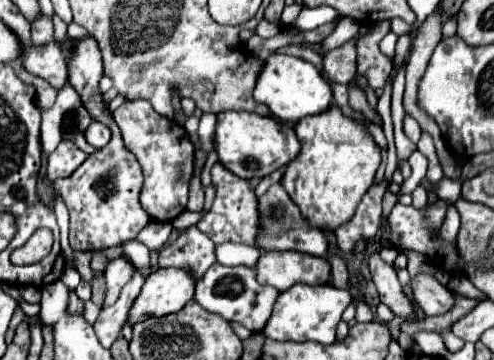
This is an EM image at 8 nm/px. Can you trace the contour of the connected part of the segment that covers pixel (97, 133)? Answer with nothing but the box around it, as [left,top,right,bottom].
[84,121,110,149]

